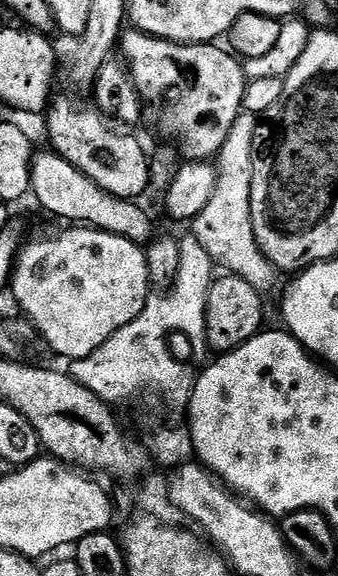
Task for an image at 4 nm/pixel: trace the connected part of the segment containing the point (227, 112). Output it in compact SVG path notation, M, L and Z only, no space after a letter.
M132 27L126 28L121 34L119 42L119 53L123 58L126 65L129 67L129 73L133 76L133 82L142 102L148 103L149 101L153 105L157 105L161 101L161 125L170 133L171 136L177 140L177 145L181 148L182 158L188 159L190 162L196 163L198 161L209 161L216 158L220 149L224 145L224 141L228 137L228 133L231 131L232 124L235 123L238 116L243 112L243 102L245 99L245 86L247 84L247 78L245 76L245 70L242 62L238 60L236 56L228 48L222 47L217 43L210 43L208 45L180 45L179 43L171 43L170 41L164 41L163 39L155 39L151 35L141 33L137 29Z

